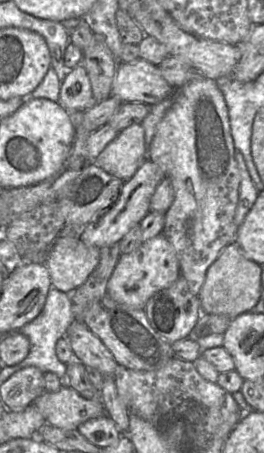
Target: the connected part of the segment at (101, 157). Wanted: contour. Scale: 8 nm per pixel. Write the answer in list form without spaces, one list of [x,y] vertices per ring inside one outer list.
[[[137,123],[119,131],[93,161],[108,173],[127,181],[145,160],[145,130]]]

